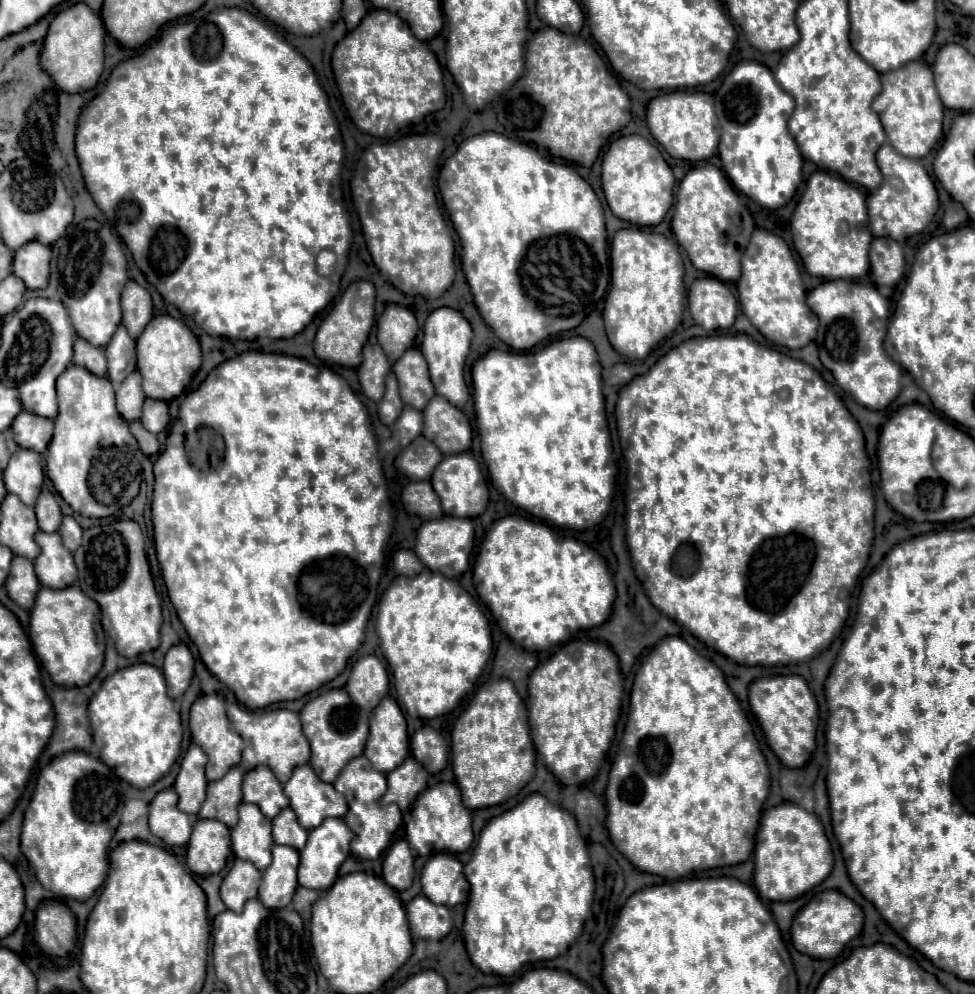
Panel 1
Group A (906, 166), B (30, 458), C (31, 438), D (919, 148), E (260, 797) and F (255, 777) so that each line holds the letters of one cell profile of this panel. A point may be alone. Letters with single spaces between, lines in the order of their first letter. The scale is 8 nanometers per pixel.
A
B
C
D
E F

